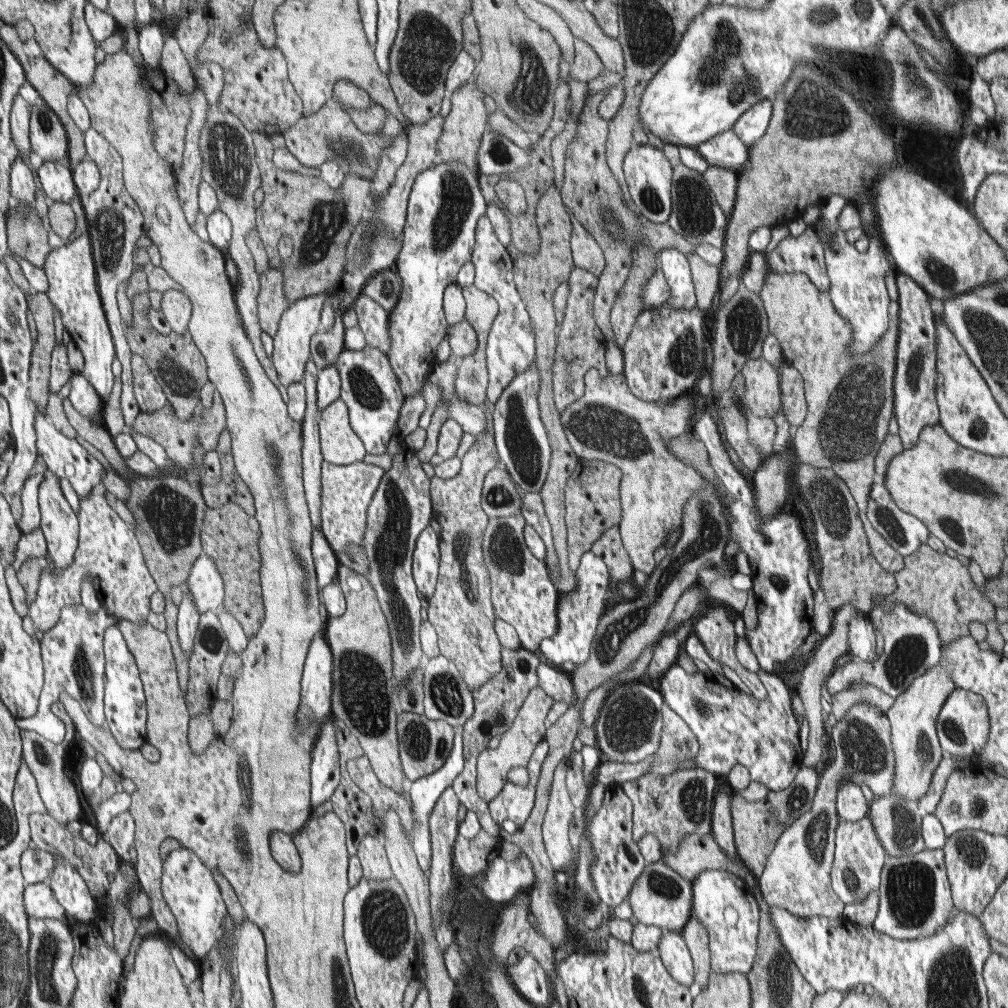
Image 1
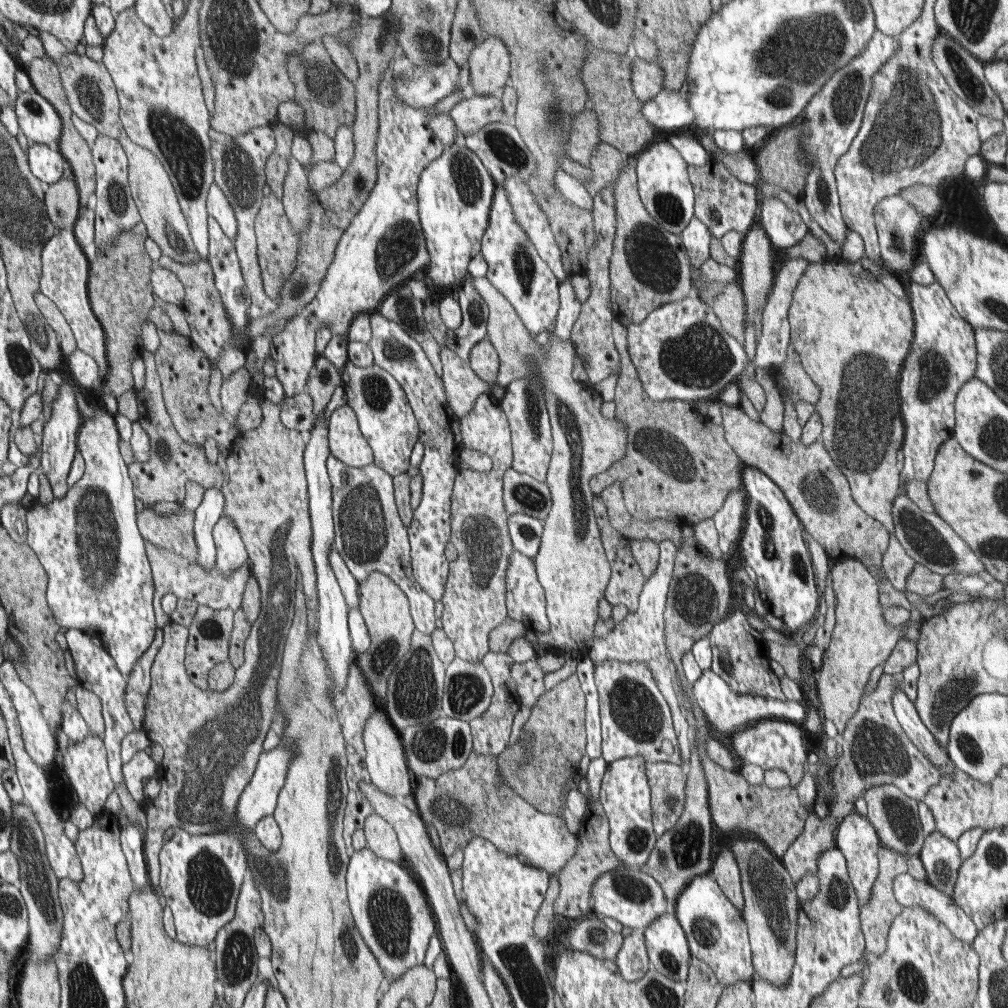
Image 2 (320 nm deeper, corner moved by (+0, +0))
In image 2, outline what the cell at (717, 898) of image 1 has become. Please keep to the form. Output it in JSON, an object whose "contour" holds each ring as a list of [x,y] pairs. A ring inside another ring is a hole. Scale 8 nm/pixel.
{"contour":[[[712,874],[696,876],[686,886],[678,895],[674,914],[687,936],[691,956],[708,964],[724,986],[752,980],[756,972],[743,913],[728,900]]]}

